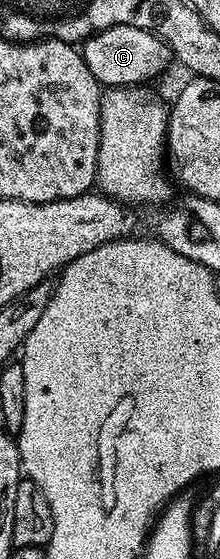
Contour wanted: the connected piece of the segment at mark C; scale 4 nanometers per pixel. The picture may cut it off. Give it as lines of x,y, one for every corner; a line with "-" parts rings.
114,25
110,29
102,29
84,40
82,54
86,69
94,73
94,77
104,89
144,85
147,79
162,74
168,63
173,62
171,49
153,31
138,29
134,25

